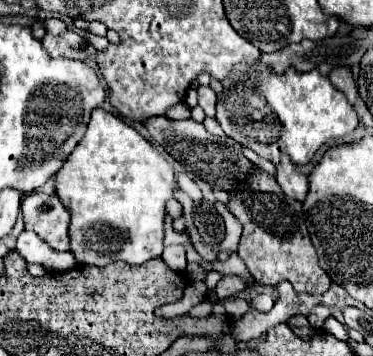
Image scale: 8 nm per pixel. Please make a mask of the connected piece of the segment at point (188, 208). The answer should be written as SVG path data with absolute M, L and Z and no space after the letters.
M178 187L175 189L175 198L180 202L183 207L183 212L186 220L186 231L190 226L194 224L193 213L194 213L194 203L192 199L185 194Z

